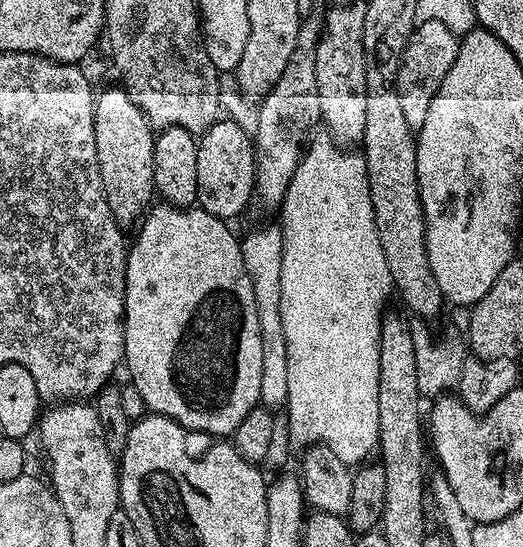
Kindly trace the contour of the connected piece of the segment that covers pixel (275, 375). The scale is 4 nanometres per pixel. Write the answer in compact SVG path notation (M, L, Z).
M279 226L262 227L241 240L247 274L254 288L255 307L258 311L259 331L262 338L262 378L259 388L263 408L274 409L287 404L289 379L287 378L286 341L281 319L282 237Z

